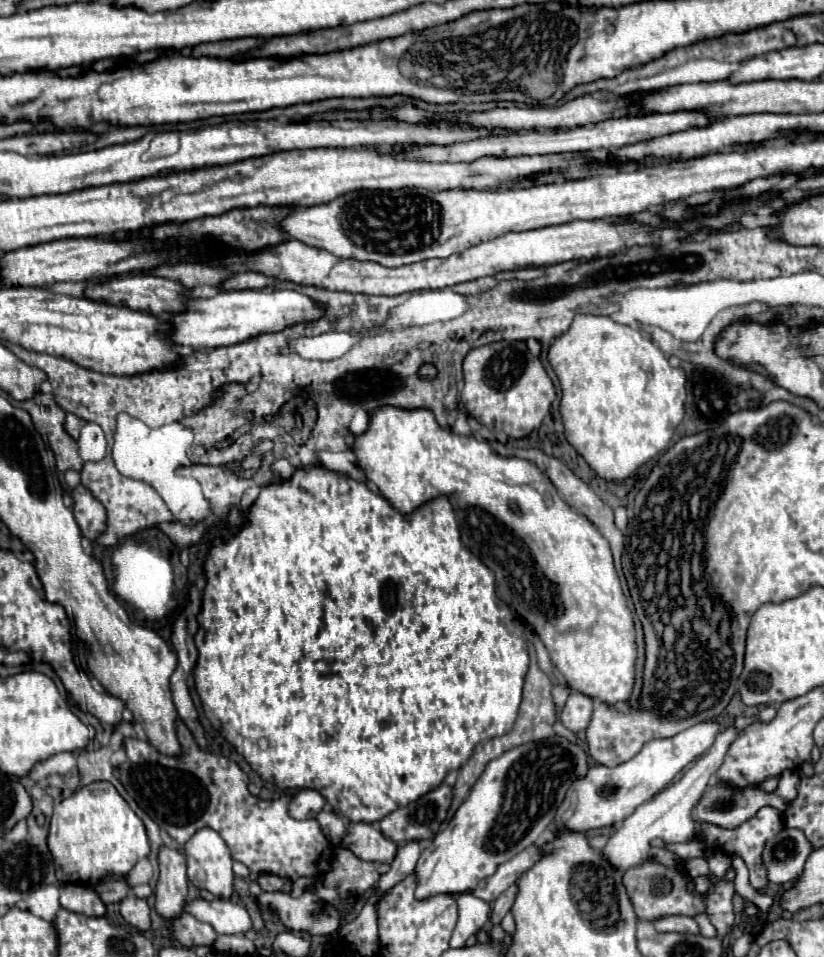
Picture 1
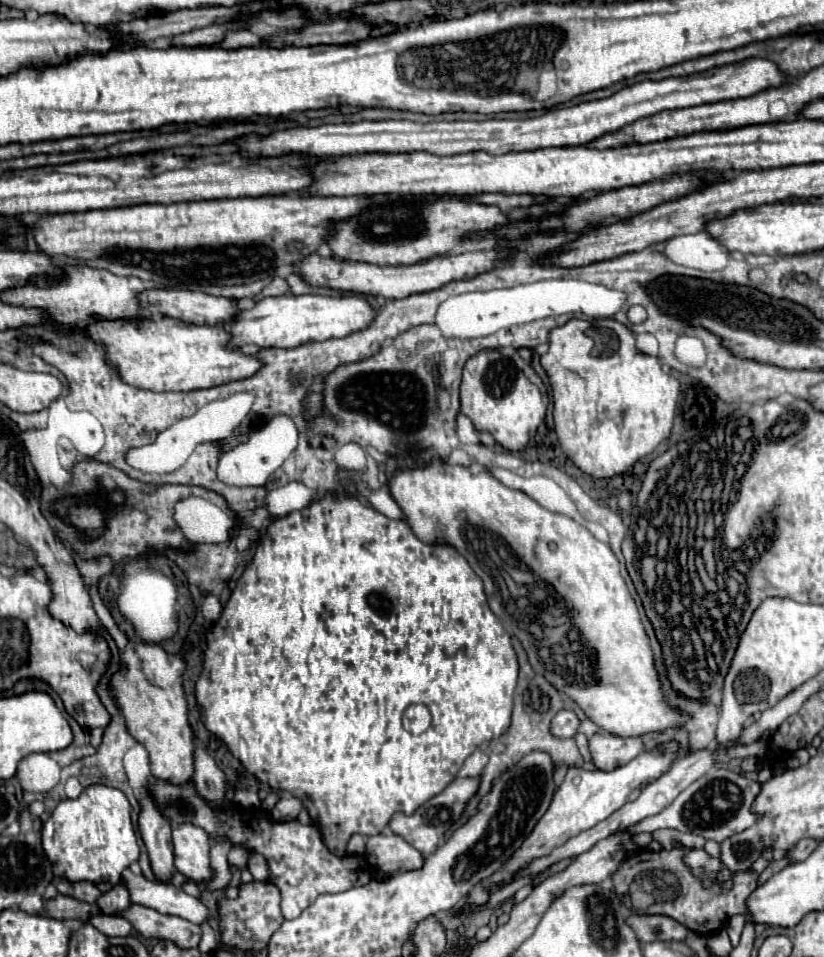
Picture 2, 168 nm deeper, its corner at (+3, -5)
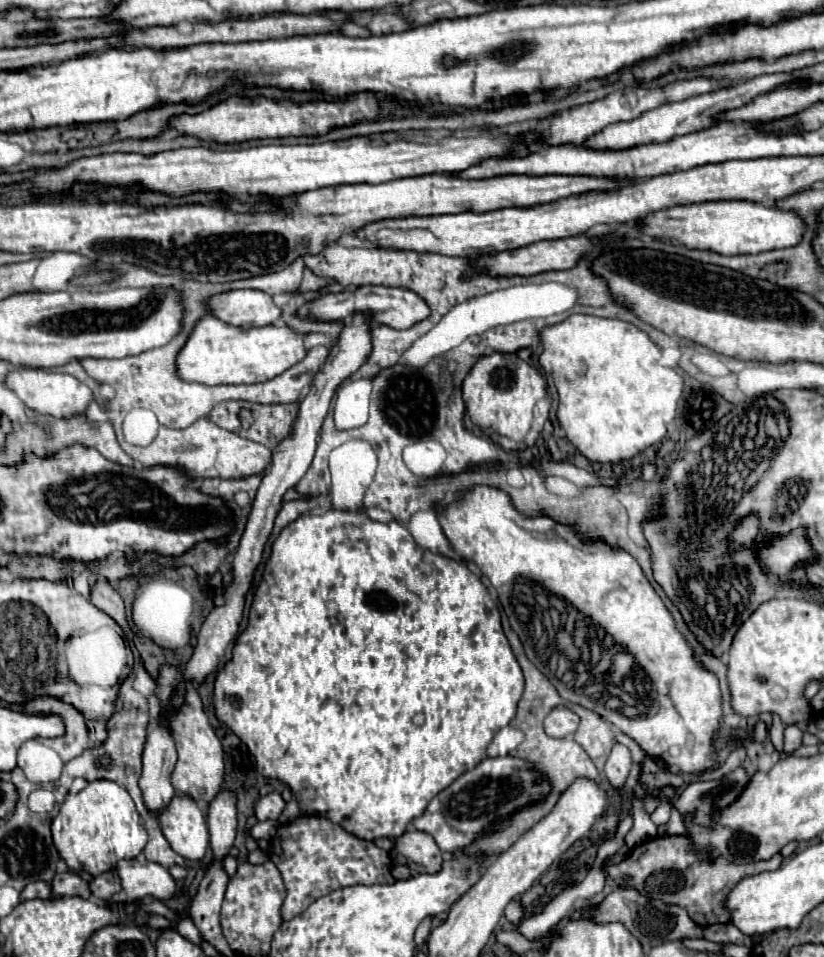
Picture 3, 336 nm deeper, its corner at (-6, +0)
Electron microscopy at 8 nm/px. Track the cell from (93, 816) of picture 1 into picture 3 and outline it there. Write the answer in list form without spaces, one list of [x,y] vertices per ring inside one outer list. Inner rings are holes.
[[[92,781],[76,795],[68,795],[62,811],[52,821],[52,839],[60,857],[74,873],[106,873],[118,865],[120,859],[134,859],[146,847],[146,829],[140,821],[136,805],[114,781]]]

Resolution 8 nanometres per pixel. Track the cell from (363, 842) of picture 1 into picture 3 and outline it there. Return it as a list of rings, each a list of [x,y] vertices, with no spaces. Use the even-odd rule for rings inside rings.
[[[408,829],[404,835],[394,839],[390,857],[398,865],[414,865],[414,873],[436,873],[442,865],[442,851],[432,835],[416,829]]]

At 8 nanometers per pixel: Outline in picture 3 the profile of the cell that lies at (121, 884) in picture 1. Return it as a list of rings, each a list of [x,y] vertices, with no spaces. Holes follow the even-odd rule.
[[[64,871],[64,873],[56,873],[56,877],[52,879],[52,891],[60,897],[70,897],[70,895],[78,895],[82,899],[88,899],[90,893],[90,883],[84,881],[80,875],[72,873],[72,871]]]

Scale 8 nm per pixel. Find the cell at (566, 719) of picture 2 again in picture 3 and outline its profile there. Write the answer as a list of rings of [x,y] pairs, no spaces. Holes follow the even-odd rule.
[[[556,707],[544,719],[544,731],[550,737],[568,737],[578,729],[578,725],[580,725],[580,717],[568,707]]]

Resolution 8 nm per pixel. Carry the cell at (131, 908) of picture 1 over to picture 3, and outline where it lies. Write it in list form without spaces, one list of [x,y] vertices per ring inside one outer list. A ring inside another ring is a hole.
[[[108,871],[108,873],[102,873],[102,875],[94,877],[94,881],[90,883],[90,889],[92,889],[92,895],[96,899],[108,901],[108,899],[112,899],[112,895],[122,891],[122,883],[118,881],[116,873]]]

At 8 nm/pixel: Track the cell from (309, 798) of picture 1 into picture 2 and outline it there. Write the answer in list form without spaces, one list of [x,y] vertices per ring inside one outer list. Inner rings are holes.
[[[281,798],[271,810],[269,810],[269,818],[275,822],[289,822],[295,820],[299,810],[301,810],[301,800],[297,798]]]

